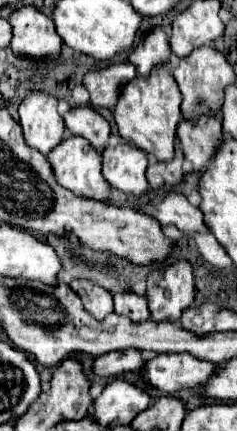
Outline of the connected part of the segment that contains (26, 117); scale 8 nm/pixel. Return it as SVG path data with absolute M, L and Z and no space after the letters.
M32 91L20 105L20 125L30 147L48 155L64 141L64 119L58 115L58 99Z

